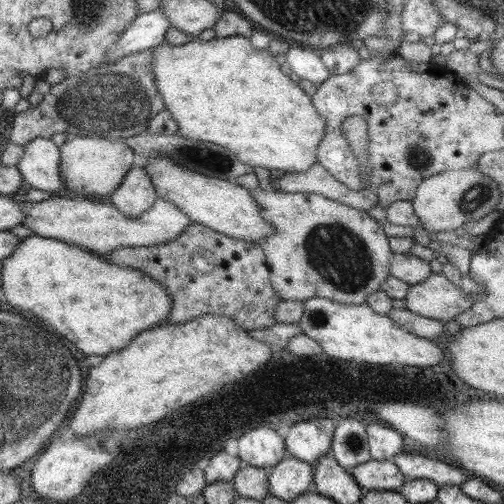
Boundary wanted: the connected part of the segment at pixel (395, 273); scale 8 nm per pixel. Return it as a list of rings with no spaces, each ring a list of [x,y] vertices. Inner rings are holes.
[[[391,252],[391,258],[389,258],[389,275],[402,280],[402,282],[410,286],[415,285],[423,282],[431,273],[429,263],[417,258],[415,254],[411,252],[407,254]]]

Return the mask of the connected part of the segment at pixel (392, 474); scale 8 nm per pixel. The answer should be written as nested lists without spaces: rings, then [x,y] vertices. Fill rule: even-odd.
[[[370,458],[367,462],[353,467],[350,472],[363,492],[368,490],[398,491],[406,479],[392,460],[378,461]]]

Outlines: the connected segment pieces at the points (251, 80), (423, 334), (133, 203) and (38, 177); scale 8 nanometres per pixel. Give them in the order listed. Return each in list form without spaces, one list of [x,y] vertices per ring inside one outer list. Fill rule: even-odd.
[[[225,36],[221,38],[213,37],[208,41],[200,40],[193,37],[187,44],[181,46],[171,46],[167,42],[163,42],[153,47],[153,58],[151,58],[151,73],[153,73],[153,81],[157,85],[159,97],[163,99],[163,106],[171,118],[177,123],[177,133],[181,137],[193,138],[193,140],[203,140],[203,142],[215,142],[219,146],[229,148],[231,152],[235,152],[237,160],[243,165],[254,168],[264,168],[267,170],[279,170],[285,173],[303,173],[304,170],[310,168],[317,163],[316,152],[318,150],[319,140],[323,138],[325,132],[325,119],[315,111],[310,96],[297,85],[296,79],[292,76],[286,76],[279,71],[280,58],[274,57],[267,50],[258,51],[251,46],[248,38],[244,36]]]
[[[391,308],[385,315],[387,315],[397,327],[401,327],[405,329],[405,331],[419,336],[419,338],[437,338],[437,336],[441,336],[441,334],[445,332],[445,326],[443,324],[445,324],[446,321],[425,318],[424,316],[409,312],[408,309]]]
[[[135,166],[135,168],[128,170],[119,187],[109,195],[109,200],[111,200],[110,203],[114,208],[119,210],[124,216],[136,218],[145,213],[153,205],[156,197],[154,185],[151,183],[146,170]]]
[[[35,137],[23,148],[23,155],[15,165],[17,170],[20,170],[23,181],[31,189],[43,192],[64,190],[59,170],[60,151],[51,139]]]

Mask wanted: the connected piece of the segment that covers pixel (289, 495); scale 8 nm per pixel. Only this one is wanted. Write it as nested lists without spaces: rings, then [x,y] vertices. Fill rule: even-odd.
[[[284,456],[269,470],[268,494],[289,502],[297,495],[313,490],[314,467],[297,458]]]

